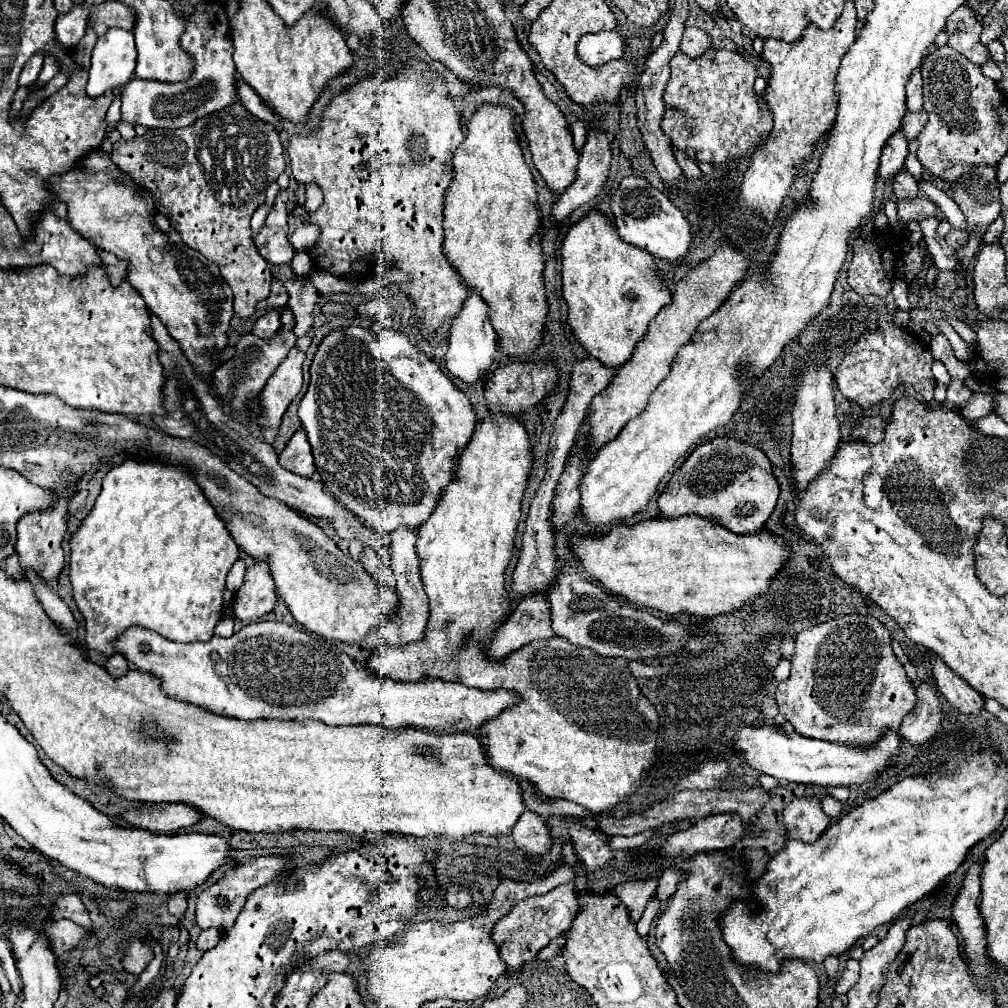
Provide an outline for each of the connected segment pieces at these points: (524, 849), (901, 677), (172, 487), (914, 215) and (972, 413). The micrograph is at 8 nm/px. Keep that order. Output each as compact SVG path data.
M524 812L514 826L512 838L516 842L516 850L520 850L528 858L538 858L550 852L552 834L548 824L542 822L542 816L536 812Z
M848 614L826 624L810 626L796 636L792 672L788 680L778 684L774 700L780 714L802 736L838 744L868 746L880 738L884 728L900 728L904 714L908 714L916 704L916 694L914 684L908 680L902 664L892 652L890 632L872 616Z
M124 460L122 464L114 466L102 480L102 492L96 498L96 504L90 512L90 516L82 522L82 526L78 528L78 532L72 536L70 542L70 580L72 580L72 590L74 590L74 600L80 608L80 612L86 618L86 644L94 650L100 650L108 656L114 654L114 638L126 630L130 624L140 624L146 626L148 630L158 632L160 636L168 638L168 640L176 640L176 642L188 642L182 638L194 638L196 642L202 640L210 640L210 636L214 636L214 626L220 622L222 618L222 592L224 592L224 580L226 574L230 570L230 566L234 564L234 560L238 558L238 546L234 544L234 538L228 534L226 522L218 516L218 512L214 510L212 504L206 502L206 496L202 492L202 488L198 486L198 482L194 480L194 474L190 472L190 468L170 468L170 464L162 464L156 460L150 462L136 462L136 460Z
M914 198L914 200L898 200L898 216L904 224L910 220L920 222L926 216L936 216L936 204L928 198Z
M974 392L972 398L968 400L968 404L962 408L962 414L968 420L978 420L978 418L992 414L992 408L994 408L992 392Z

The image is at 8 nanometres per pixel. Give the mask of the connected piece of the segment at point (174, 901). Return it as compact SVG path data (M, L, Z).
M176 892L176 894L168 896L168 910L170 910L170 914L178 916L180 924L182 924L184 914L186 914L186 904L188 904L186 902L186 892Z

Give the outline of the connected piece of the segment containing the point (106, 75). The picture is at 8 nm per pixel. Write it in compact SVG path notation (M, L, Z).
M110 28L96 40L92 50L88 96L100 96L114 86L122 86L132 80L136 68L136 44L132 32L124 28Z

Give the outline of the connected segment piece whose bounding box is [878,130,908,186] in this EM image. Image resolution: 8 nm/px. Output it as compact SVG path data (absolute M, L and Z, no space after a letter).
M898 130L894 134L894 138L886 144L886 148L882 150L882 156L880 156L880 180L884 184L892 184L894 176L904 168L904 160L908 156L908 142L902 134L902 130Z

